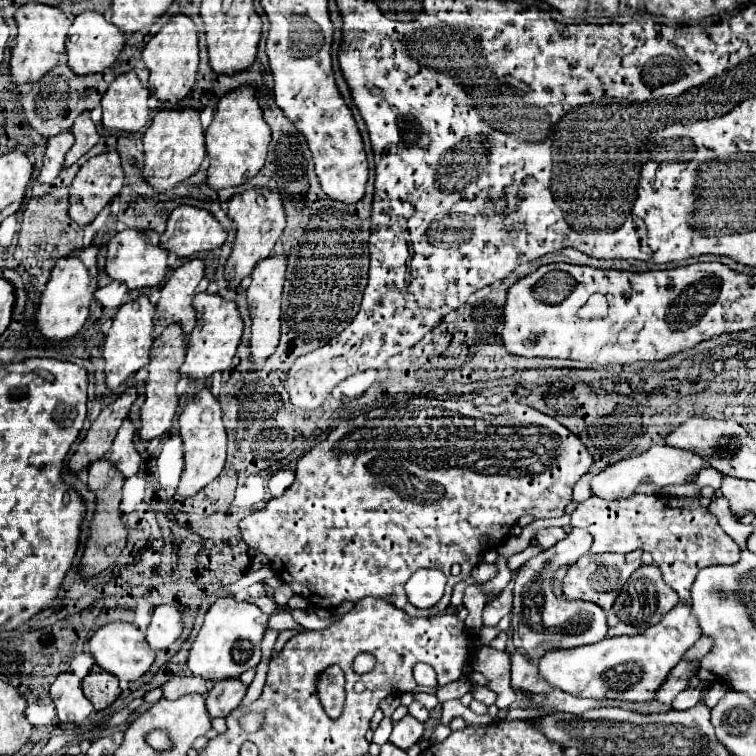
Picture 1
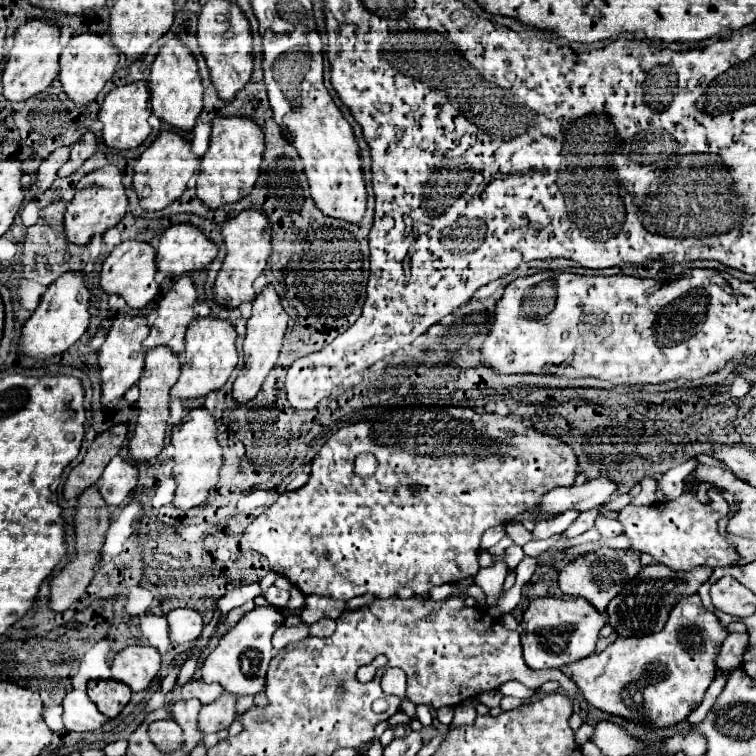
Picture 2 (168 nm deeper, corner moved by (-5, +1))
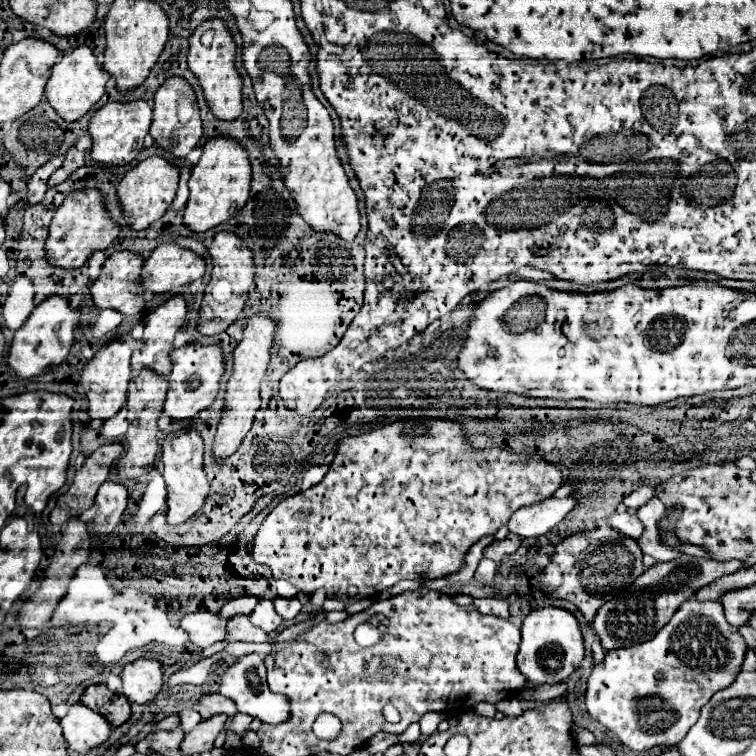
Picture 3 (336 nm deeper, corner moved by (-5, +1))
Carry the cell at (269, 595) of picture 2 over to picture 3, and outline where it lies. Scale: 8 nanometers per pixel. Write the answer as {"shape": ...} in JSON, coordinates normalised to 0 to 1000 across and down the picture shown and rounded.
{"shape":[[[368,790],[368,792],[362,792],[362,803],[373,819],[389,819],[399,808],[399,798],[392,790],[389,792]]]}

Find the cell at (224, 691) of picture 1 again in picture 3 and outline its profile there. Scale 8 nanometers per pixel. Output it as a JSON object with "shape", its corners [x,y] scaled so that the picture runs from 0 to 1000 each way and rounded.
{"shape":[[[280,948],[280,954],[262,956],[254,967],[246,970],[243,980],[238,983],[238,991],[243,999],[259,999],[270,993],[280,993],[283,978],[288,975],[291,964],[299,959],[302,948]]]}

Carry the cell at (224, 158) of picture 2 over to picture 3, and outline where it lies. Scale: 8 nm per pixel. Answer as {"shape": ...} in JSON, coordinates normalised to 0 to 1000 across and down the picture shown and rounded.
{"shape":[[[296,181],[278,184],[267,194],[267,208],[257,218],[249,247],[251,263],[243,276],[243,298],[257,308],[270,308],[291,295],[299,295],[312,287],[312,282],[328,266],[328,245],[333,237],[333,226],[328,218],[328,202],[312,187],[302,187]]]}

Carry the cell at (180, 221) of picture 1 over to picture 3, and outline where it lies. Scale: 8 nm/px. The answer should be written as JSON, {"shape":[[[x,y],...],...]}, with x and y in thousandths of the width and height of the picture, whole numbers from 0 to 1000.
{"shape":[[[217,321],[212,327],[206,327],[201,332],[201,337],[190,345],[188,351],[188,361],[185,361],[185,374],[190,380],[190,385],[196,388],[228,388],[233,380],[238,377],[251,377],[259,369],[265,369],[270,364],[270,343],[262,340],[259,335],[241,329],[230,321]]]}

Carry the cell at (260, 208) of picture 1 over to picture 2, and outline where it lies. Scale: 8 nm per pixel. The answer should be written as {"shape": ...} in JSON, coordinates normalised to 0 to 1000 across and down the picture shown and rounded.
{"shape":[[[333,274],[307,290],[299,290],[294,295],[294,311],[299,319],[299,343],[286,366],[283,396],[299,406],[315,406],[320,398],[336,396],[336,372],[352,356],[352,345],[360,337],[357,290],[344,274]]]}

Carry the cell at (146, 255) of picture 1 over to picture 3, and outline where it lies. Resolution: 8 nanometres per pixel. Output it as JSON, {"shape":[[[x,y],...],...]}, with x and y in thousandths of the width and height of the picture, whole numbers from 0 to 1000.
{"shape":[[[153,332],[148,335],[138,353],[132,366],[124,372],[124,377],[119,380],[119,390],[122,398],[130,409],[153,409],[161,417],[183,417],[190,409],[190,382],[185,377],[185,356],[188,356],[190,343],[180,335],[172,332]]]}

